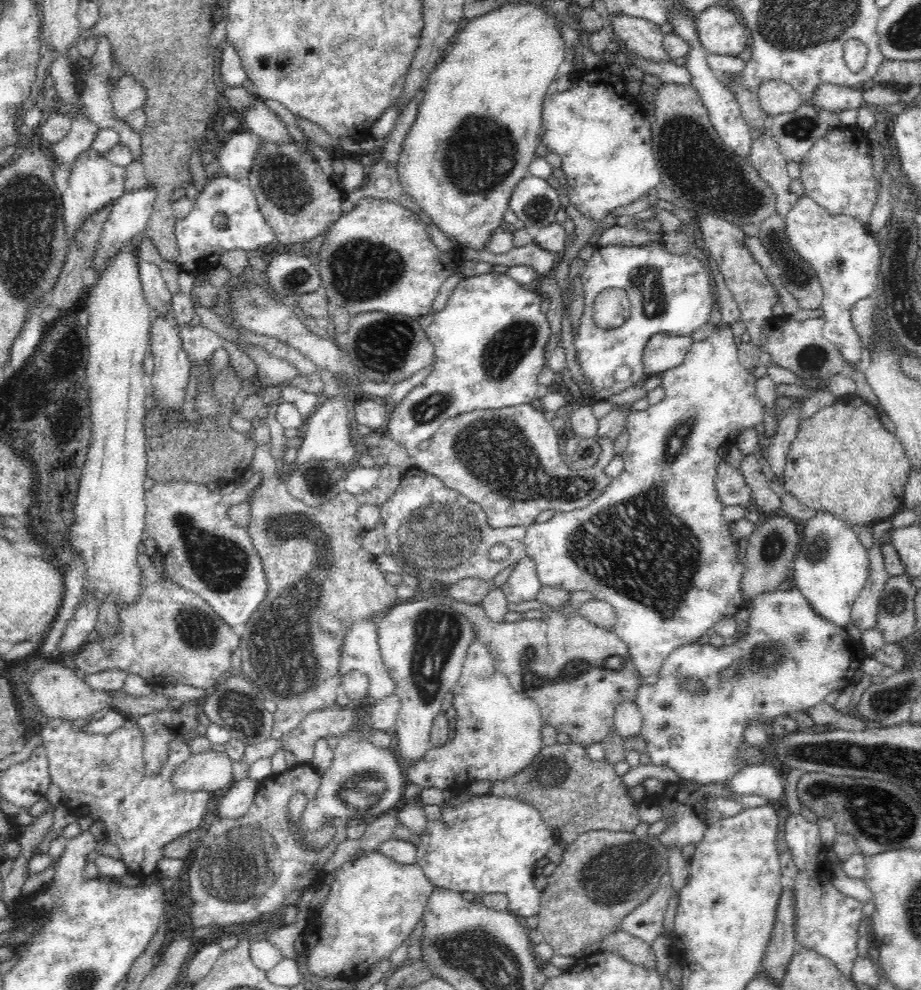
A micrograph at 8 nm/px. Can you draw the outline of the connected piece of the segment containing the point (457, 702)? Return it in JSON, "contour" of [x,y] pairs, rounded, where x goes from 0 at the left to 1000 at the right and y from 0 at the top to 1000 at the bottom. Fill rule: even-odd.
{"contour":[[[516,646],[508,655],[508,663],[502,673],[499,687],[490,696],[491,711],[495,717],[495,731],[493,745],[484,747],[481,752],[468,755],[463,762],[450,770],[452,778],[440,776],[443,791],[454,793],[457,798],[463,796],[476,796],[482,799],[493,792],[504,792],[509,788],[533,788],[543,790],[559,785],[567,781],[571,774],[580,770],[582,762],[590,755],[588,734],[590,724],[583,709],[572,705],[569,701],[562,701],[552,688],[552,684],[535,675],[534,664],[531,657]]]}

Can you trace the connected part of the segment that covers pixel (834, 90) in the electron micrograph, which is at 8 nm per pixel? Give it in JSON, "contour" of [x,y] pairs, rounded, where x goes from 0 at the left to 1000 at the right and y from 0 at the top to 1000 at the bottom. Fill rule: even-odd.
{"contour":[[[893,84],[885,89],[882,105],[908,114],[914,111],[932,111],[939,106],[936,92],[936,88]]]}

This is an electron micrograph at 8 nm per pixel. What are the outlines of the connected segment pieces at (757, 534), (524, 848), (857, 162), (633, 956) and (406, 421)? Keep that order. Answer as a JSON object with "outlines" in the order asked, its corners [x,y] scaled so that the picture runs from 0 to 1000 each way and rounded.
{"outlines":[[[[830,521],[830,529],[820,531],[812,541],[812,551],[807,568],[807,614],[814,615],[817,607],[826,598],[843,596],[847,589],[859,585],[862,564],[868,557],[866,531],[858,521]]],[[[514,804],[512,808],[495,816],[482,814],[479,830],[467,832],[465,842],[458,844],[458,853],[454,857],[454,867],[451,867],[451,870],[460,878],[460,885],[465,886],[472,896],[496,902],[514,901],[522,906],[526,903],[543,901],[552,906],[552,921],[565,927],[574,927],[584,924],[588,903],[580,894],[580,874],[593,866],[604,851],[606,849],[602,841],[595,837],[590,824],[581,815],[547,804]]],[[[912,127],[900,131],[868,164],[868,181],[873,196],[902,216],[921,216],[942,231],[947,210],[953,204],[953,184],[949,180],[949,164],[942,136],[932,127]]],[[[669,940],[656,947],[650,960],[669,961],[683,973],[705,979],[711,978],[711,964],[707,954],[676,940]]],[[[549,276],[501,281],[483,311],[454,320],[466,345],[472,351],[471,372],[434,407],[423,410],[418,439],[448,461],[454,457],[455,448],[467,445],[486,422],[512,414],[539,414],[580,404],[586,376],[594,370],[593,354],[599,337],[595,319],[586,314],[588,306],[590,299],[580,290],[565,289]]]]}

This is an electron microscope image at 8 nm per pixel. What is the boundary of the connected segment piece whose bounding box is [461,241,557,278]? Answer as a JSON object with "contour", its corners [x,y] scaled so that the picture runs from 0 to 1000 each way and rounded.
{"contour":[[[581,243],[566,249],[558,249],[549,257],[528,257],[521,259],[523,255],[519,255],[517,251],[510,249],[510,257],[501,257],[502,263],[512,263],[515,265],[530,265],[536,268],[556,269],[574,269],[581,273],[583,281],[595,279],[597,273],[602,271],[602,261],[605,257],[591,253],[588,248],[582,246]]]}

